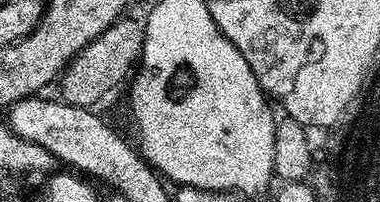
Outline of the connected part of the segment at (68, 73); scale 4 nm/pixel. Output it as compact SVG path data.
M123 18L108 26L104 34L100 34L91 44L80 49L78 55L66 65L60 76L61 99L81 108L93 109L98 106L94 104L100 103L122 79L125 81L135 71L142 58L145 37L146 29L141 19Z

